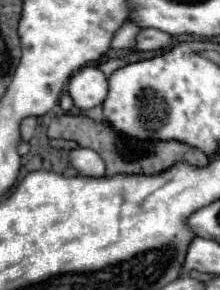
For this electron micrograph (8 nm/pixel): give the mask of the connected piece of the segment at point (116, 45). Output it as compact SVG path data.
M124 22L124 26L120 26L120 30L116 30L116 34L112 38L112 50L130 52L134 46L134 38L136 38L138 30L140 28L134 22Z

